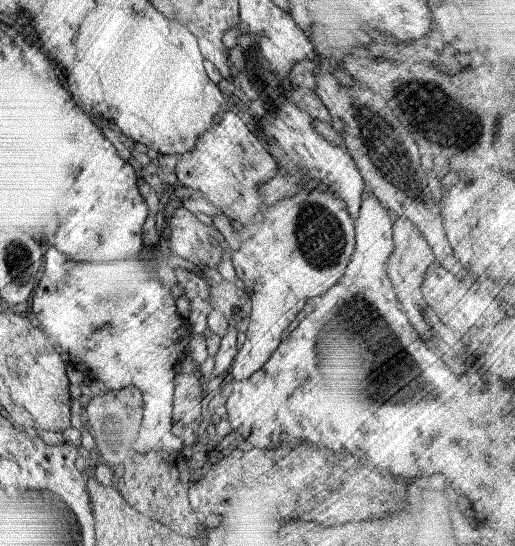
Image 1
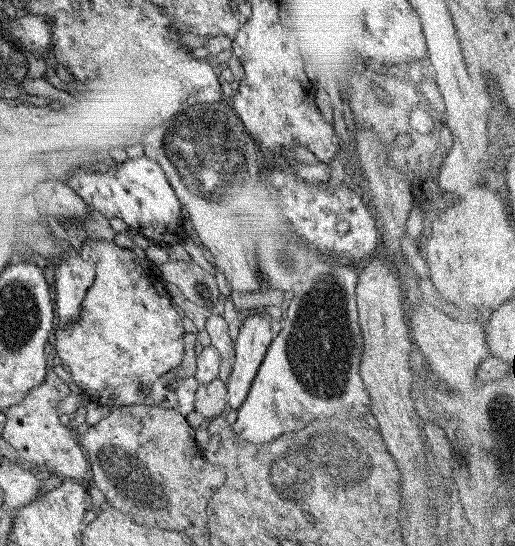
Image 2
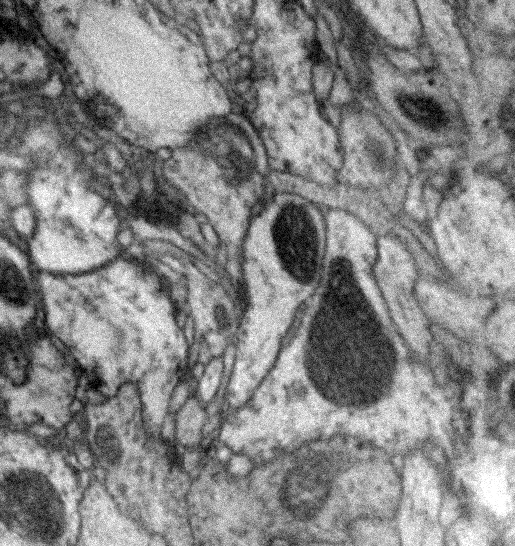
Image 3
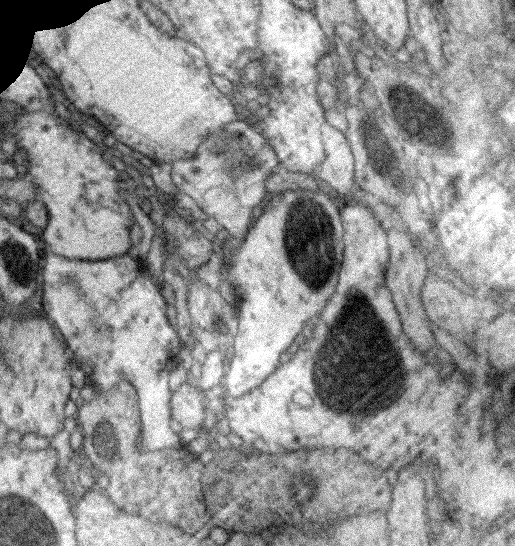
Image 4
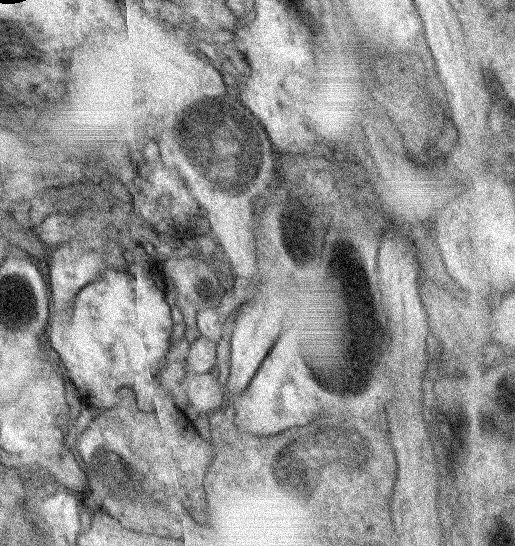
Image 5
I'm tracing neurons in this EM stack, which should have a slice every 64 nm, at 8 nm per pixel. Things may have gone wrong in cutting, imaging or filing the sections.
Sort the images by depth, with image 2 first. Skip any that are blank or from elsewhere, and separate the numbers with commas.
2, 5, 3, 4, 1

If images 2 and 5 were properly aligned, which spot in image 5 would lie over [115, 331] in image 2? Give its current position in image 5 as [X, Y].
[100, 330]

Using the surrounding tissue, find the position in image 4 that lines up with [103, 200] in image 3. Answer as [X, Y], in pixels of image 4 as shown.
[116, 197]

